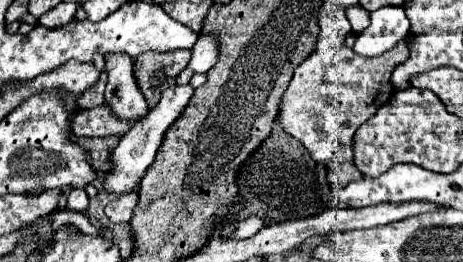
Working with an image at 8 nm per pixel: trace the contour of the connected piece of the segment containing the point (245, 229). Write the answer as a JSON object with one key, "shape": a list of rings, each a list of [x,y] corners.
{"shape":[[[249,216],[247,220],[235,220],[233,224],[229,224],[229,226],[223,230],[223,236],[225,236],[225,238],[235,238],[235,240],[251,238],[251,236],[255,236],[261,228],[265,228],[265,220],[261,220],[259,216]]]}

